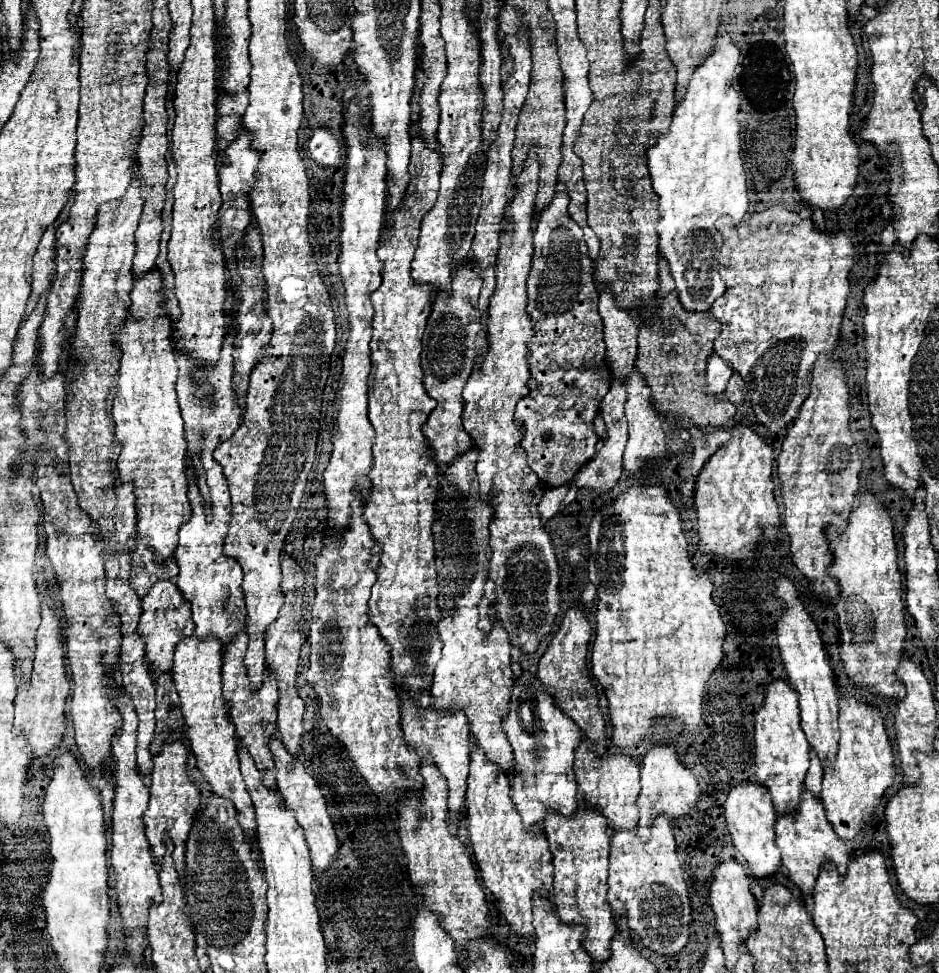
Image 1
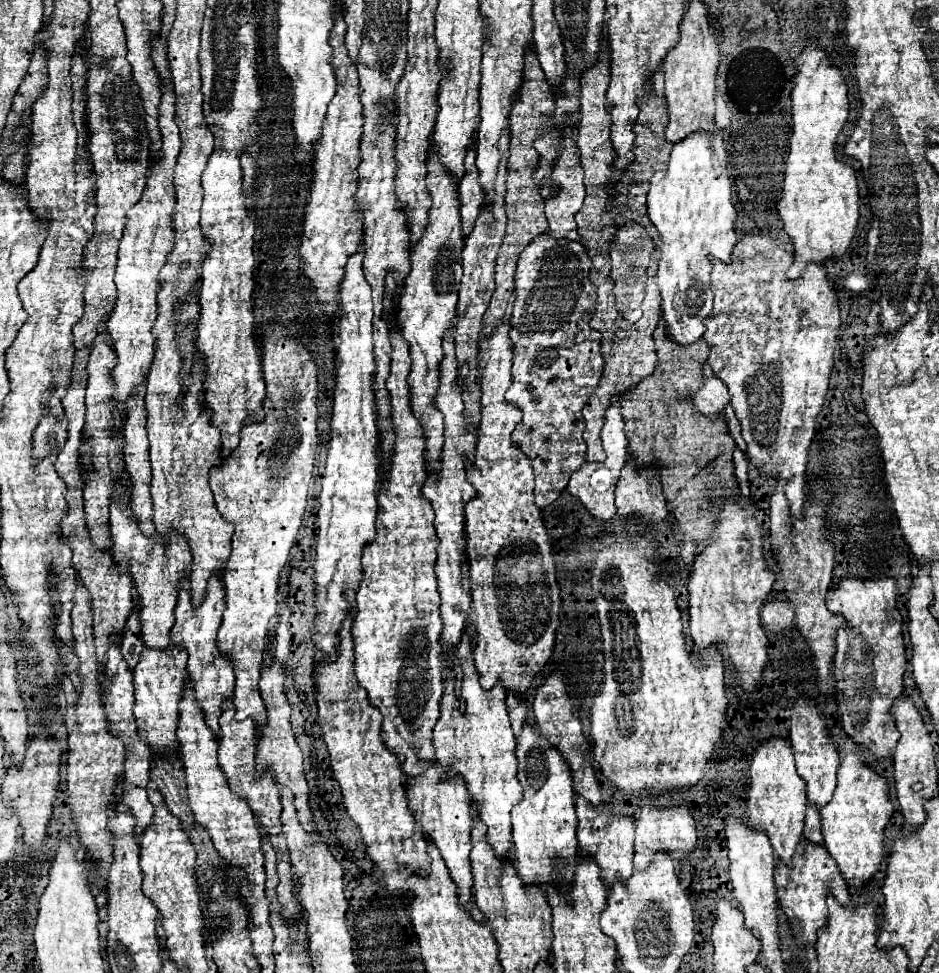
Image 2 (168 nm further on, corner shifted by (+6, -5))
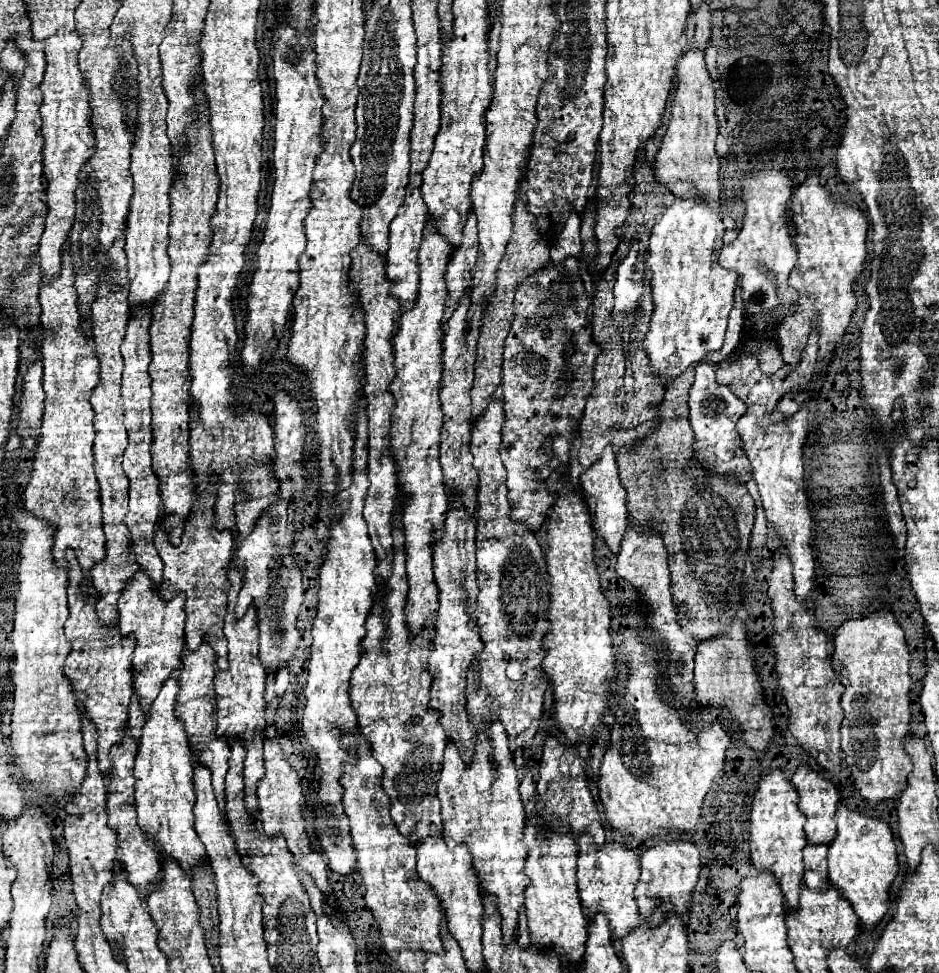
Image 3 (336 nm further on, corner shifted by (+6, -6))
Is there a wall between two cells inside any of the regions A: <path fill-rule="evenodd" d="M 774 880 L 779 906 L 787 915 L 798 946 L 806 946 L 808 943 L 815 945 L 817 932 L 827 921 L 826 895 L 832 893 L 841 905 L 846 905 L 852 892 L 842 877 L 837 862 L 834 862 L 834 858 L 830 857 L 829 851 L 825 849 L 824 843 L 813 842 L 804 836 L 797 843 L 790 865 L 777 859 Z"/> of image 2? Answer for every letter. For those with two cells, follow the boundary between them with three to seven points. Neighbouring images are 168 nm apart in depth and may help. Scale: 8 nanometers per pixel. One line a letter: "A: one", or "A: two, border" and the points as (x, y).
A: one

